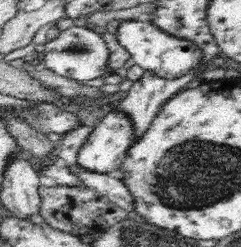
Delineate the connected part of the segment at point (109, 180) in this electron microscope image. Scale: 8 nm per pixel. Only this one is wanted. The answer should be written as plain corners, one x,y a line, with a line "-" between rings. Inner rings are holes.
78,165
69,166
82,183
97,193
108,197
113,203
128,211
130,216
136,216
135,198
121,179
110,174
83,171

